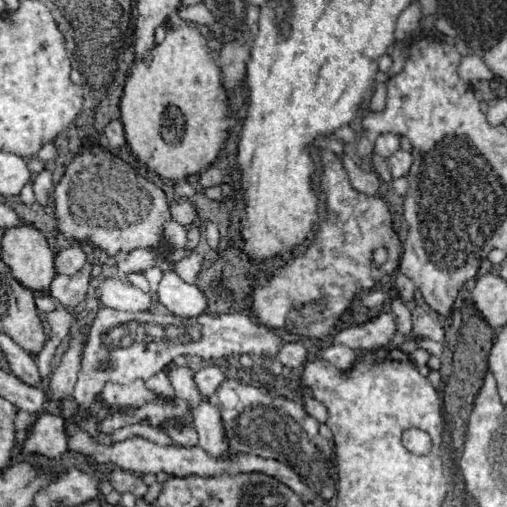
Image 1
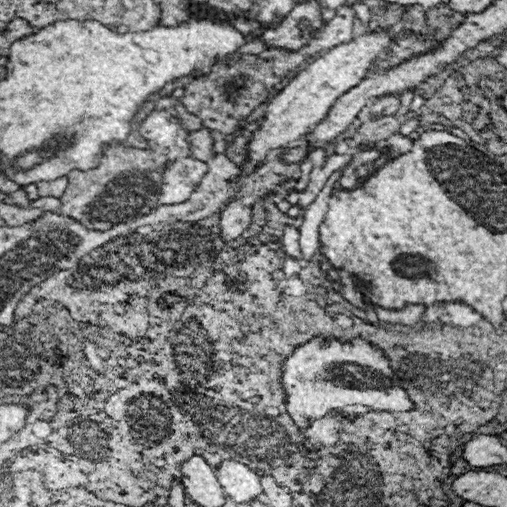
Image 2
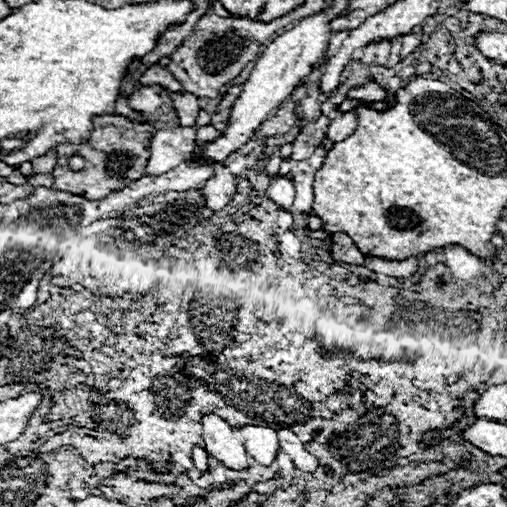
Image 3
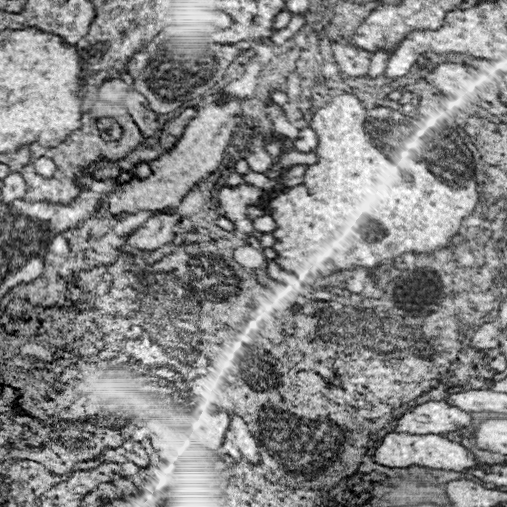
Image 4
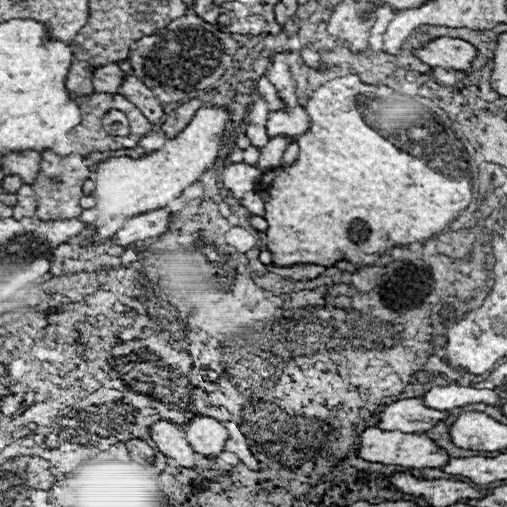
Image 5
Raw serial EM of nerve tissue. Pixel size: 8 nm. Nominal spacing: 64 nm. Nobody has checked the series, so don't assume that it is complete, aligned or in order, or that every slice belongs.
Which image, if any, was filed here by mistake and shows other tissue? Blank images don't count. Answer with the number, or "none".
1

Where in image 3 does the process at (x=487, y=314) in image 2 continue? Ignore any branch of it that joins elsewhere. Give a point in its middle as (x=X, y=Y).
(x=436, y=172)

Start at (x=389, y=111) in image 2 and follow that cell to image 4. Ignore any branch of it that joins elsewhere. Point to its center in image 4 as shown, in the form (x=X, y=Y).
(x=354, y=64)

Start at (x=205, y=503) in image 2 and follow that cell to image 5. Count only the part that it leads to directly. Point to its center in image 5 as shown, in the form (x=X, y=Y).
(x=173, y=442)

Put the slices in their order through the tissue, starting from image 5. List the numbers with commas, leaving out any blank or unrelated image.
5, 4, 3, 2

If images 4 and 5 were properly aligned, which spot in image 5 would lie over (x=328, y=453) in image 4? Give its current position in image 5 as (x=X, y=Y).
(x=323, y=449)

